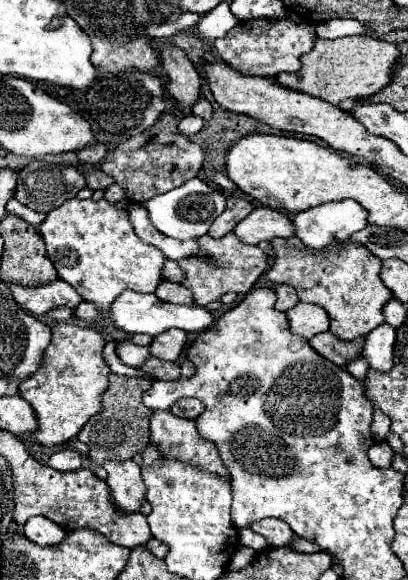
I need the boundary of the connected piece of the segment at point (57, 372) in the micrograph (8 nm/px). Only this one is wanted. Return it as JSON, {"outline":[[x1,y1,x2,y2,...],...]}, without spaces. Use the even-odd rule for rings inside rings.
{"outline":[[58,324,52,328,52,340,44,352,42,366,36,374,26,378,18,390,18,396,32,404,38,420,38,430,18,436,20,440,30,440,48,448,60,446,74,440,90,416,102,410,100,394,106,390,110,376,110,368,102,358,104,344,104,334,94,328,76,324]]}

